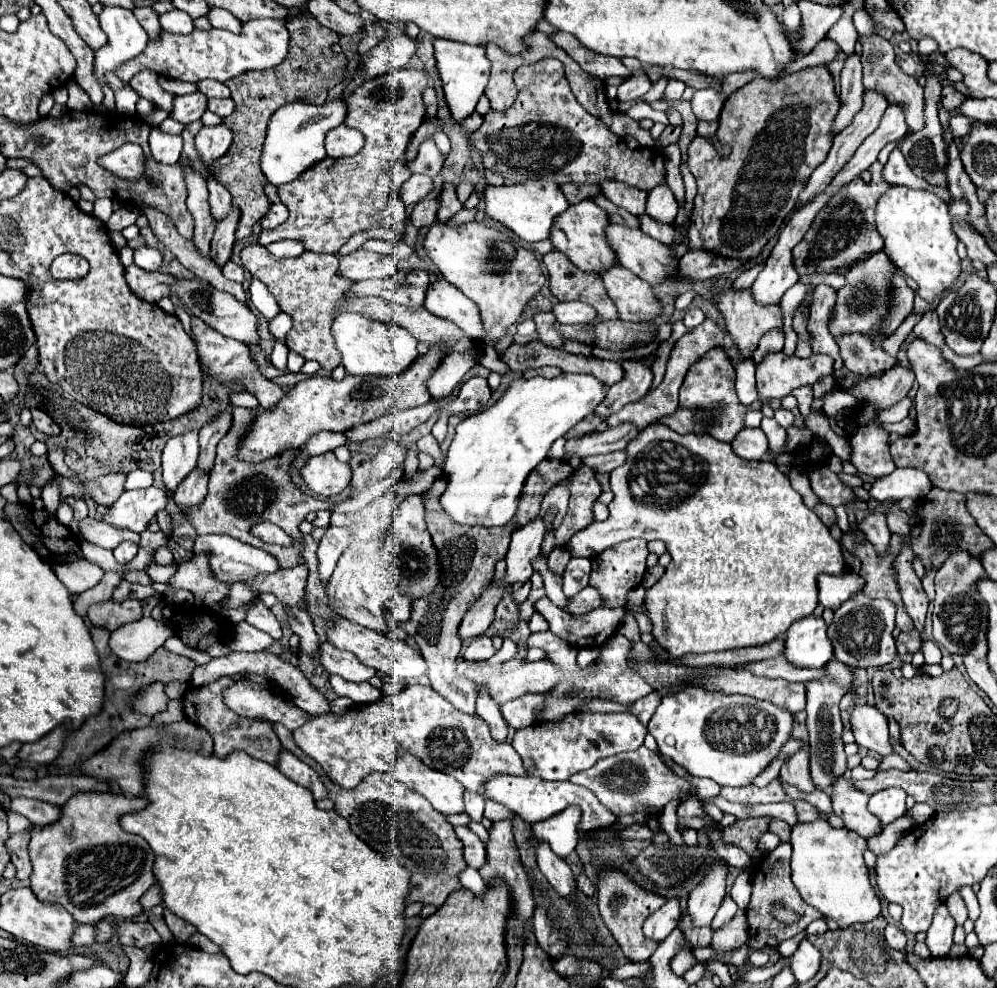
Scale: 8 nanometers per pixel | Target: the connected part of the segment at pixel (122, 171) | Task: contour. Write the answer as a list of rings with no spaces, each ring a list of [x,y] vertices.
[[[125,143],[119,149],[107,153],[101,161],[101,167],[113,171],[121,179],[139,179],[145,173],[145,155],[139,145]]]

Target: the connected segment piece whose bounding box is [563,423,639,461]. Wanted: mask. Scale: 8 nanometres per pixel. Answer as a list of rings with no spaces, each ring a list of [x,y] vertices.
[[[619,425],[615,429],[607,429],[603,433],[589,433],[585,437],[573,437],[565,443],[565,455],[563,461],[569,461],[573,455],[587,457],[597,453],[611,453],[611,451],[623,451],[625,445],[639,433],[639,429],[633,429],[633,425]]]

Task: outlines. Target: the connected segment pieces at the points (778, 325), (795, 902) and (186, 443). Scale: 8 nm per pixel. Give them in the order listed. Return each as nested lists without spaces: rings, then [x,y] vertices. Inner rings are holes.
[[[727,287],[715,295],[711,295],[711,301],[713,305],[721,311],[723,319],[725,319],[725,329],[727,333],[731,335],[733,343],[737,345],[737,349],[741,351],[741,355],[745,359],[751,359],[753,357],[753,351],[757,349],[759,345],[759,339],[771,331],[771,329],[781,329],[783,331],[783,313],[781,313],[781,307],[779,305],[757,305],[757,301],[753,301],[753,295],[751,295],[751,289],[733,289],[733,287]]]
[[[781,843],[775,851],[767,853],[765,859],[761,861],[761,865],[757,867],[757,875],[755,875],[755,883],[753,883],[753,895],[751,901],[747,905],[747,933],[749,933],[749,941],[747,945],[751,949],[763,949],[763,947],[777,947],[781,941],[795,937],[797,933],[801,933],[803,929],[807,929],[807,925],[815,919],[821,919],[823,915],[813,909],[811,905],[807,905],[805,901],[801,901],[801,895],[797,893],[797,887],[791,881],[791,869],[789,869],[789,859],[791,859],[791,843]],[[773,903],[783,903],[785,907],[793,909],[795,913],[801,915],[801,919],[793,925],[781,925],[779,921],[775,921],[771,917],[771,909]]]
[[[189,431],[167,441],[163,449],[163,485],[167,491],[177,489],[177,485],[195,469],[197,455],[197,431]]]

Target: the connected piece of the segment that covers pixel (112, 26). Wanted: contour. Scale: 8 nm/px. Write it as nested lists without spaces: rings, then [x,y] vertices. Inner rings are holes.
[[[103,7],[99,23],[109,37],[109,43],[95,53],[95,73],[105,87],[103,105],[109,113],[115,113],[115,97],[113,91],[107,87],[103,73],[115,71],[115,67],[125,63],[127,59],[137,57],[147,45],[147,33],[139,25],[135,15],[131,15],[131,11],[123,7]]]

